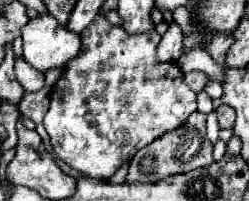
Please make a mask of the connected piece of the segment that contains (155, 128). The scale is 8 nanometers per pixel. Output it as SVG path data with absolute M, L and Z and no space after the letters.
M96 16L80 38L84 54L70 62L56 82L50 110L44 116L44 128L50 136L52 150L60 160L84 176L110 178L122 162L132 160L136 150L150 144L158 134L176 130L186 122L186 118L196 110L196 94L182 82L182 70L176 62L156 60L160 36L154 30L150 34L130 36L120 26L110 26L104 16Z

